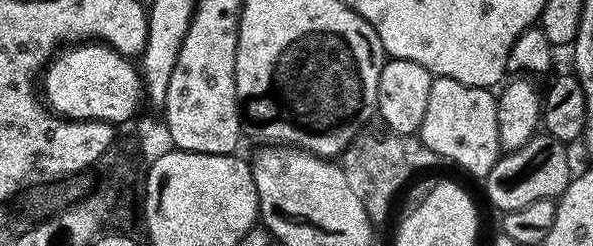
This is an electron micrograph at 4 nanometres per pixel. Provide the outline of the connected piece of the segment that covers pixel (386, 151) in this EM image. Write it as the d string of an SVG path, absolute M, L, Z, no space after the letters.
M384 127L373 128L362 129L356 139L345 148L343 168L347 183L351 183L351 191L355 191L355 195L359 195L359 199L365 204L370 221L374 226L381 227L381 224L389 217L389 208L392 207L397 192L416 173L442 164L443 158L426 147L416 136L393 133Z

